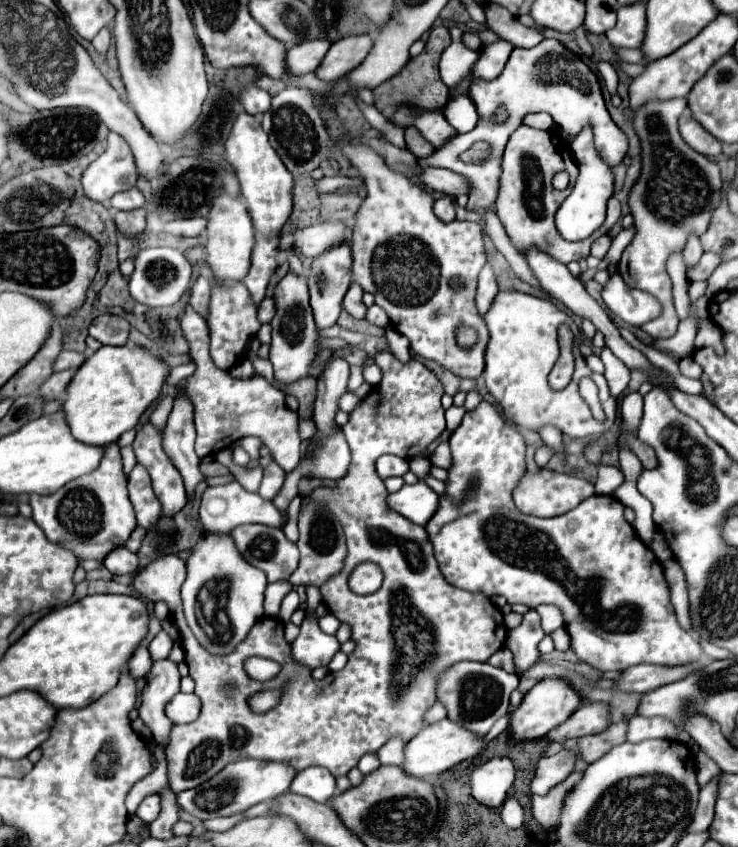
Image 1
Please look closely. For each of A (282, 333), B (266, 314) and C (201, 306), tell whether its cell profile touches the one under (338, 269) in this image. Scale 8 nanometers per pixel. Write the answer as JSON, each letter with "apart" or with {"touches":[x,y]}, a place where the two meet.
{"A":{"touches":[310,302]},"B":"apart","C":"apart"}

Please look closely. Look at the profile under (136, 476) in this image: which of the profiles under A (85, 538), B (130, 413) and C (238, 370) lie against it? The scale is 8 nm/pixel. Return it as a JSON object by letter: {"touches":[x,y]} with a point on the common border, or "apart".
{"A":{"touches":[130,501]},"B":"apart","C":"apart"}

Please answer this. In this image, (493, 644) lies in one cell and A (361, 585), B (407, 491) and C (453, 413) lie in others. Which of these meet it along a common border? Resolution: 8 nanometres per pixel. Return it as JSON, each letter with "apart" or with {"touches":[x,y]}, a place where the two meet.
{"A":{"touches":[353,569]},"B":{"touches":[401,514]},"C":{"touches":[444,419]}}

